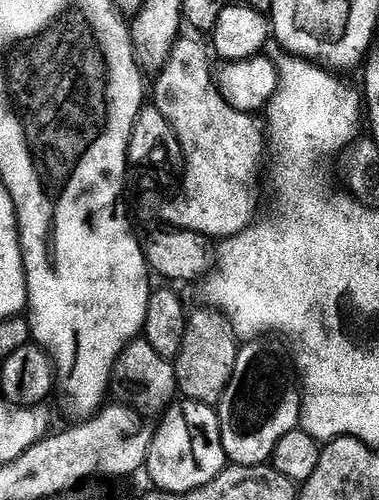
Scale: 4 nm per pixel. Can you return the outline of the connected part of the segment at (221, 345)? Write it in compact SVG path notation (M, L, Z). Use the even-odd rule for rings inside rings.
M216 307L192 311L187 318L181 349L174 360L179 394L185 400L217 404L236 369L239 346L232 321L226 313Z

